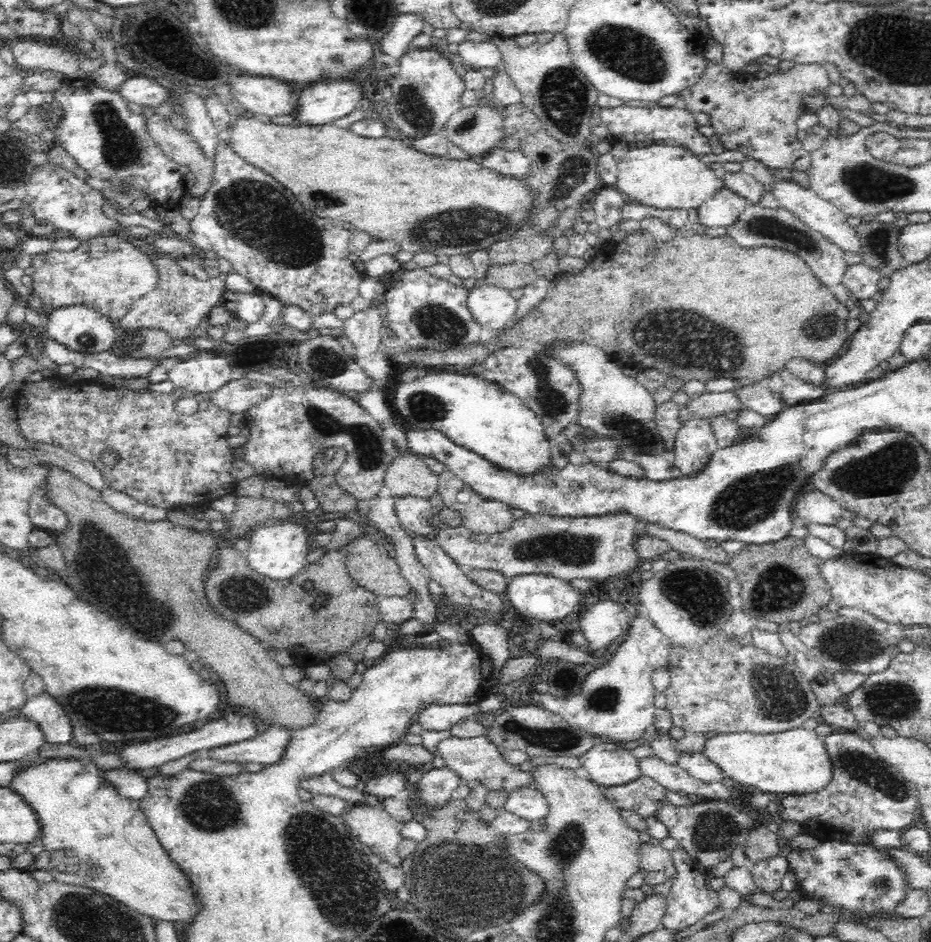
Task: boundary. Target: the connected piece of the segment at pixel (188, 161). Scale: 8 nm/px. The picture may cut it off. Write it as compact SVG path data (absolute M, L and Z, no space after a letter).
M152 114L145 122L150 136L154 139L154 143L166 153L166 156L169 156L178 165L188 166L189 171L194 174L196 182L193 186L188 186L188 195L192 198L202 198L212 184L215 171L215 159L208 157L208 155L202 151L200 143L194 139L194 136L192 136L190 131L186 130L186 128L183 130L176 129L170 124L168 118Z

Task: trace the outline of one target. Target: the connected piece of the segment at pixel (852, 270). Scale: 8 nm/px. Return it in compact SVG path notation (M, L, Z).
M866 264L849 266L842 276L841 284L854 299L872 298L878 292L878 284L882 279L880 273Z

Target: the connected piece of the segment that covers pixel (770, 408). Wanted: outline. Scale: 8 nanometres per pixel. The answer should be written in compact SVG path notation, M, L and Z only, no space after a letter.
M767 379L744 384L732 391L738 393L740 403L744 403L746 409L752 409L762 415L773 417L786 408L782 395L768 387Z

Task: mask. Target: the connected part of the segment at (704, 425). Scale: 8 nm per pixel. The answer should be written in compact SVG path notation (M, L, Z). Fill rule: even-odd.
M692 417L682 421L676 431L672 459L680 475L688 476L701 471L718 449L711 419Z

